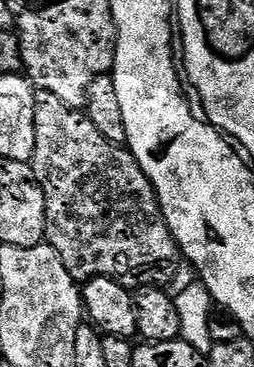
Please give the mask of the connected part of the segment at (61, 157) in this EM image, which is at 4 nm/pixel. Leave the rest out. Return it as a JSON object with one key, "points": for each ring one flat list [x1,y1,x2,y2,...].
{"points":[[44,91,37,93,35,99,35,151,31,164,35,179,45,196,45,215,47,218,45,235,48,244,53,245,55,251,59,251,59,255,74,281,84,283,91,277,106,277,112,281,117,281,124,289,136,291,146,287,165,287,169,281,175,278,176,271,179,270,183,262,181,248,169,230,169,225,165,221,165,212,161,209,161,204,157,202,157,193,153,190,153,185,147,179,147,175,141,170,139,163,128,148,113,145,107,139,103,139,103,135,99,135,95,123,91,123,88,115,81,109,72,109,70,105,63,103,63,99,59,99,59,95,51,95]]}

